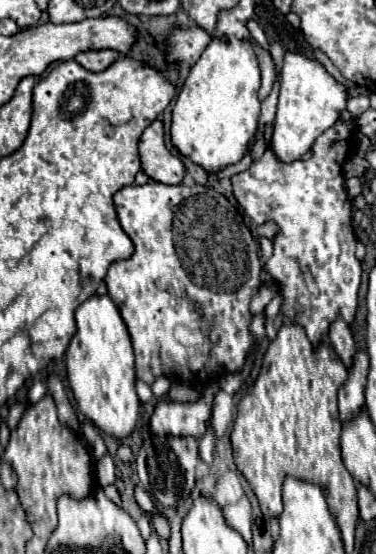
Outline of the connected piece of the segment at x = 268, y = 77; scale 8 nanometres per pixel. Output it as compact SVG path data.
M257 43L255 45L255 51L259 53L259 63L261 63L261 89L259 89L259 99L263 101L271 87L273 87L273 81L275 81L275 65L273 65L273 59L269 55L269 51L263 51Z

